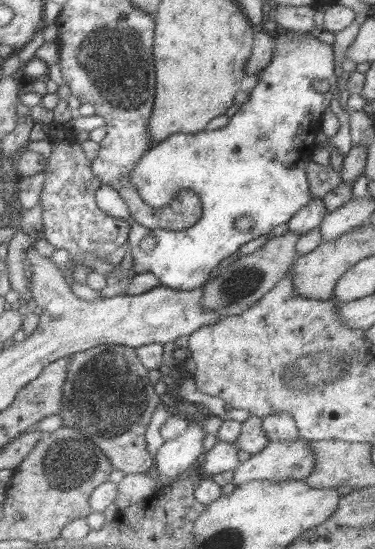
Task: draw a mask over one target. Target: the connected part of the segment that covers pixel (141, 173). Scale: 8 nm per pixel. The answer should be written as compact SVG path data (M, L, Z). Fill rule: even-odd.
M277 31L274 33L273 50L268 66L258 74L257 82L249 90L247 100L238 104L229 114L229 121L223 128L210 132L205 130L195 134L180 132L171 135L168 139L153 144L132 172L132 181L138 186L141 196L144 196L149 206L155 208L171 204L181 189L195 190L204 204L203 217L195 226L175 232L150 229L135 220L125 200L111 185L103 184L99 188L97 206L105 214L124 219L131 225L128 242L136 272L152 272L160 278L163 285L177 290L191 291L201 288L211 280L211 270L220 269L219 264L225 260L225 256L233 254L247 240L258 243L272 232L273 228L288 223L297 210L312 201L313 196L309 192L311 180L306 176L306 164L310 161L315 136L320 127L321 113L328 106L331 95L335 93L332 45L311 38L291 40L283 31ZM313 80L327 80L328 91L316 92L311 87ZM244 216L253 223L253 229L247 233L239 233L233 228L233 223ZM145 236L154 236L157 242L152 251L145 252L138 247L138 242Z

